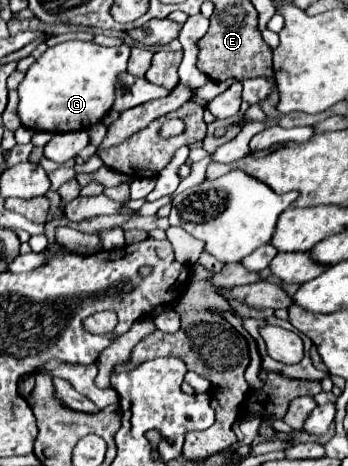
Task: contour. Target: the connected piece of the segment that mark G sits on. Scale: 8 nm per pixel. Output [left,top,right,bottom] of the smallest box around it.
[19,41,129,133]

